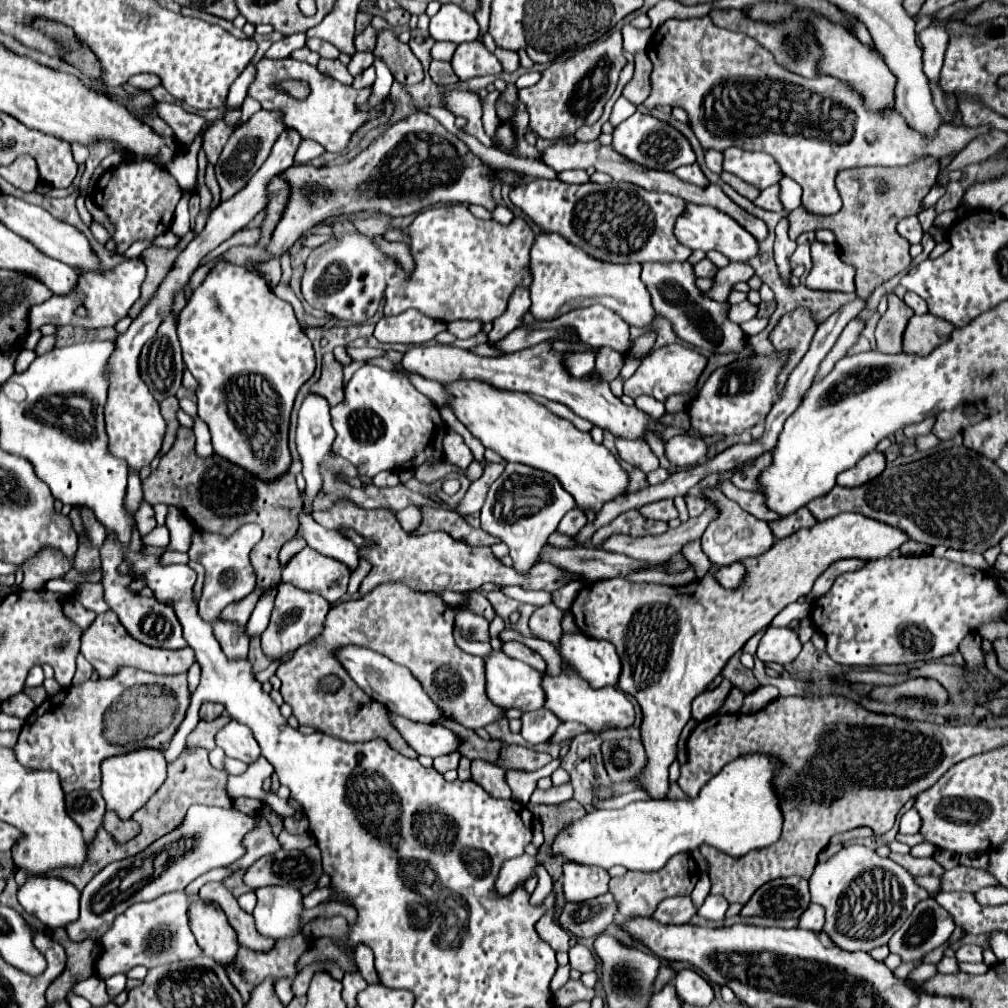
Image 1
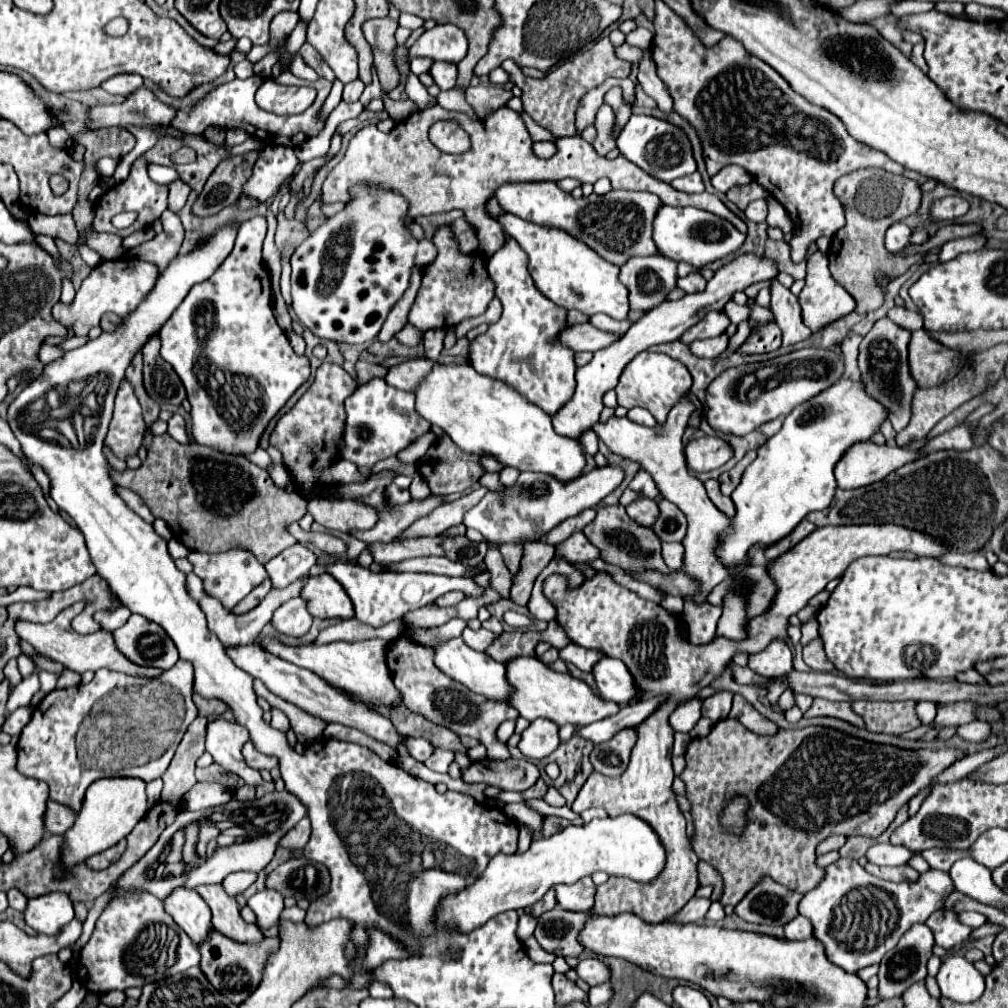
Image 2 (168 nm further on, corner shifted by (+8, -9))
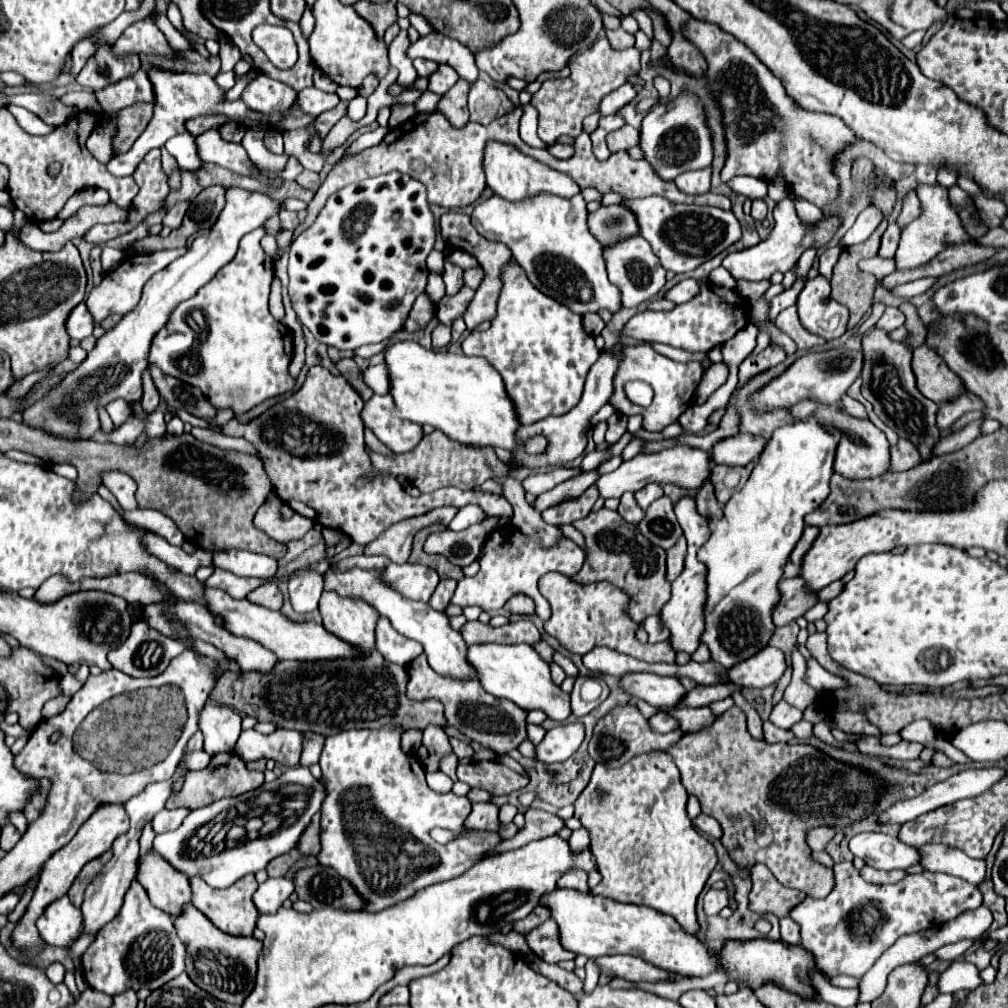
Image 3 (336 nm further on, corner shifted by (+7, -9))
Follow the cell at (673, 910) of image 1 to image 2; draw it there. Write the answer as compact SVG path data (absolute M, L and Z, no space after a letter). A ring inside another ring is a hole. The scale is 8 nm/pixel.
M693 897L681 913L675 915L675 919L671 921L677 921L677 923L695 923L695 921L701 921L707 911L709 911L709 905L711 905L711 899L701 899L701 897Z

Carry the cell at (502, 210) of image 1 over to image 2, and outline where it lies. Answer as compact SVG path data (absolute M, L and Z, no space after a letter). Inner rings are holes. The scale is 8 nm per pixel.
M507 237L507 245L503 245L503 249L499 249L487 263L487 271L491 281L495 283L495 295L499 297L499 301L503 303L503 315L497 323L489 325L489 329L475 337L469 343L469 363L483 375L491 375L495 379L505 381L507 385L511 385L513 389L517 389L519 393L523 393L529 401L533 401L535 405L539 405L543 411L547 411L549 415L555 415L575 393L575 351L569 347L562 346L558 340L559 333L563 333L563 329L569 327L567 323L567 309L557 307L553 301L549 301L533 283L529 269L527 269L527 255L523 253L523 249L519 247L519 243L511 241Z

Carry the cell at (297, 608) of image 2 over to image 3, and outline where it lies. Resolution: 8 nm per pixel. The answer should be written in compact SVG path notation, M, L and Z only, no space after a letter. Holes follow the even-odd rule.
M318 573L296 575L288 583L290 605L296 613L312 613L318 609L318 601L322 595L322 577Z

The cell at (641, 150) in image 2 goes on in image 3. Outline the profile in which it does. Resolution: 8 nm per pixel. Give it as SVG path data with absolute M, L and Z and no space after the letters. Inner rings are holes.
M690 93L680 95L668 105L652 107L642 119L640 127L640 149L644 159L652 165L654 173L664 181L672 181L680 173L706 169L712 163L712 141L710 131L704 123L704 111L698 99Z

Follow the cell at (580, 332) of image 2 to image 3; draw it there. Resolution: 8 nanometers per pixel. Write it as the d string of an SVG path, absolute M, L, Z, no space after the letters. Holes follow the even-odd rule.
M702 281L702 291L688 303L676 305L672 311L644 311L636 313L618 333L618 337L632 337L638 341L658 341L684 351L706 353L714 345L722 345L734 337L748 323L748 301L736 291L716 287L710 281Z

